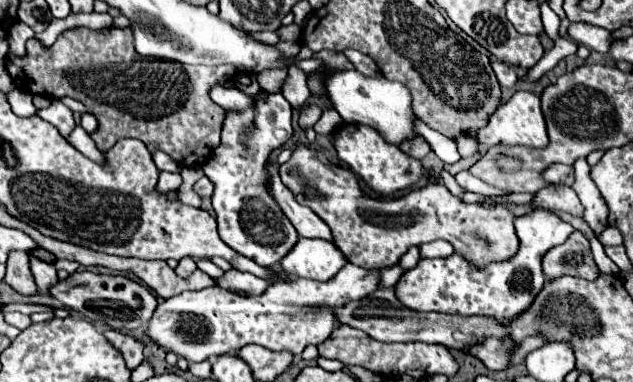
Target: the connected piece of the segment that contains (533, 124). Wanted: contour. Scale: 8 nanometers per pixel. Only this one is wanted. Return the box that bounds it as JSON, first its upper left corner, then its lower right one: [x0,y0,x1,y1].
[479,92,549,148]

